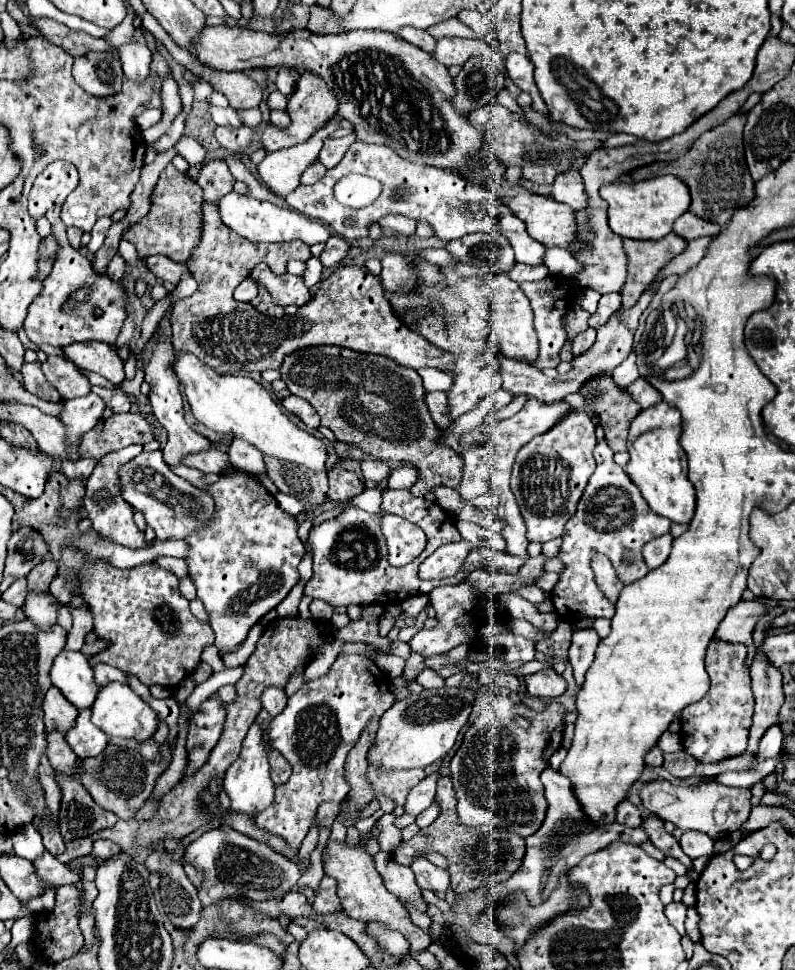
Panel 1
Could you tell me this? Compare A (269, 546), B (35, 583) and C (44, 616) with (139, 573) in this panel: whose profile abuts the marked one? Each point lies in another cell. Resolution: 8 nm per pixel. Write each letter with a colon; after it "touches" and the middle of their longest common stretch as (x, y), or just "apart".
A: touches (212, 632)
B: touches (54, 577)
C: touches (56, 597)

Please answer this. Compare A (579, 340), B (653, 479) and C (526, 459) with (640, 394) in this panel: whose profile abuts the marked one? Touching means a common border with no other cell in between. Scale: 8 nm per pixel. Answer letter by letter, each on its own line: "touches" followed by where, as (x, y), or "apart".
A: apart
B: touches (652, 405)
C: apart

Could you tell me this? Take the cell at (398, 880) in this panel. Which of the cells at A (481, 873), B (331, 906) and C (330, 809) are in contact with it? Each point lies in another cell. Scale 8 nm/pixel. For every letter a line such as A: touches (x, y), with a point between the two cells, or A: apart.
A: touches (397, 861)
B: apart
C: apart

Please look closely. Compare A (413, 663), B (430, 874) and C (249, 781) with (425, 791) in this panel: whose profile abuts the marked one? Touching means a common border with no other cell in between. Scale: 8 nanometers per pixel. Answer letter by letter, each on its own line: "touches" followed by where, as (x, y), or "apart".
A: apart
B: apart
C: apart

